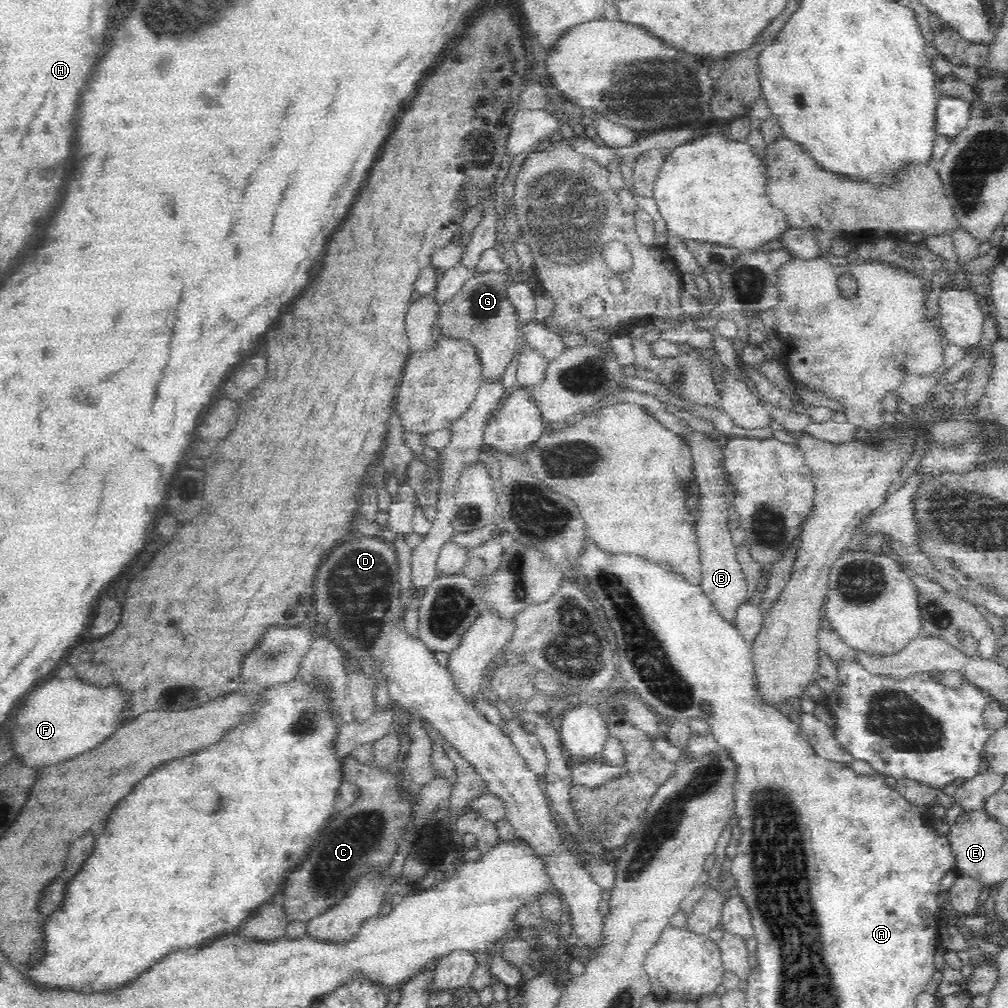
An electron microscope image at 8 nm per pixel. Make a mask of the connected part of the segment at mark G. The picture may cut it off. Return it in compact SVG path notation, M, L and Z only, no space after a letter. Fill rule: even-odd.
M500 272L471 275L462 288L438 310L436 325L443 336L467 338L476 348L483 368L483 382L488 378L502 378L512 362L520 341L520 319L516 307L508 298L512 278Z

